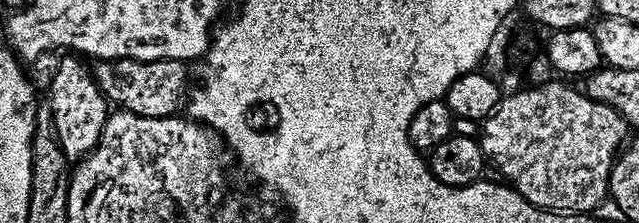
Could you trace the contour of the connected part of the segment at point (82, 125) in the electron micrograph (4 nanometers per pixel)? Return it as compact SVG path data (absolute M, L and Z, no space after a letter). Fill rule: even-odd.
M79 56L63 57L67 58L60 60L59 67L51 78L49 105L53 112L53 128L57 132L57 140L64 156L68 160L82 160L99 143L99 137L107 123L109 103L99 90L94 73L86 66L88 63Z

